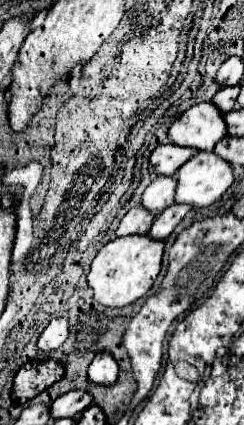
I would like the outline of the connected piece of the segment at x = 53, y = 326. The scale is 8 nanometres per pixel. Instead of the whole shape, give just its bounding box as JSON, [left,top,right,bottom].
[38,316,70,354]

